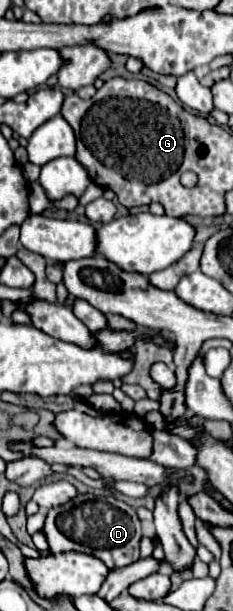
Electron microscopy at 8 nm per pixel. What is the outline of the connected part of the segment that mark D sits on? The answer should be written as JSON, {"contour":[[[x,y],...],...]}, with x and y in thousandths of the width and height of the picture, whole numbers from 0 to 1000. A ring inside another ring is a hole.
{"contour":[[[330,810],[305,823],[227,830],[202,836],[202,853],[185,863],[219,905],[253,902],[348,902],[425,912],[468,931],[536,928],[597,915],[597,885],[605,885],[605,856],[571,830],[494,817],[485,810],[382,817]]]}

